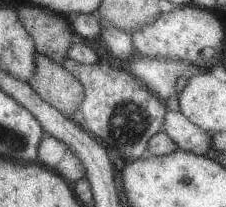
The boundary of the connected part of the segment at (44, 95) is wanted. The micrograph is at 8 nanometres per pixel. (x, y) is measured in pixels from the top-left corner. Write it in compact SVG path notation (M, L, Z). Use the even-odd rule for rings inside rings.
M37 52L35 72L28 84L42 100L67 117L72 117L79 110L85 98L84 88L73 74L65 70L63 65Z

